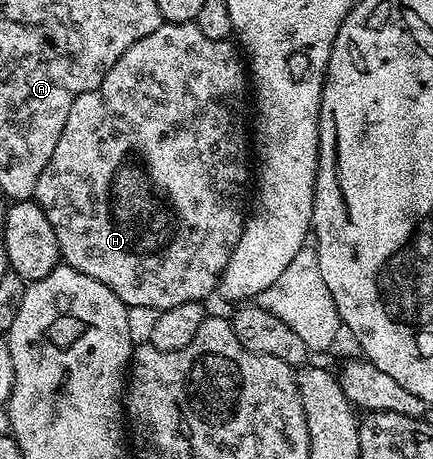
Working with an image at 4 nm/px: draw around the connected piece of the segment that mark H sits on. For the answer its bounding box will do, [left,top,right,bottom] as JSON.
[34,22,250,312]

